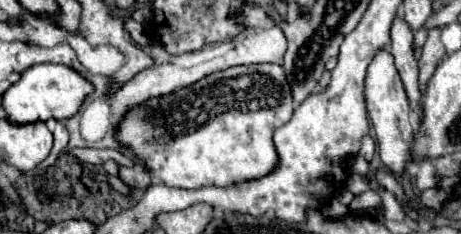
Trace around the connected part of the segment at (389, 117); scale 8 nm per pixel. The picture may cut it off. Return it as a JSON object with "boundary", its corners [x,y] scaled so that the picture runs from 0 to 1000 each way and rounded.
{"boundary":[[[829,209],[803,261],[803,286],[794,295],[790,406],[794,406],[798,500],[816,551],[824,679],[850,739],[872,739],[881,697],[889,688],[889,611],[894,611],[898,560],[889,534],[889,440],[885,440],[881,389],[872,372],[872,338],[859,303],[855,244],[846,235],[846,218]]]}

